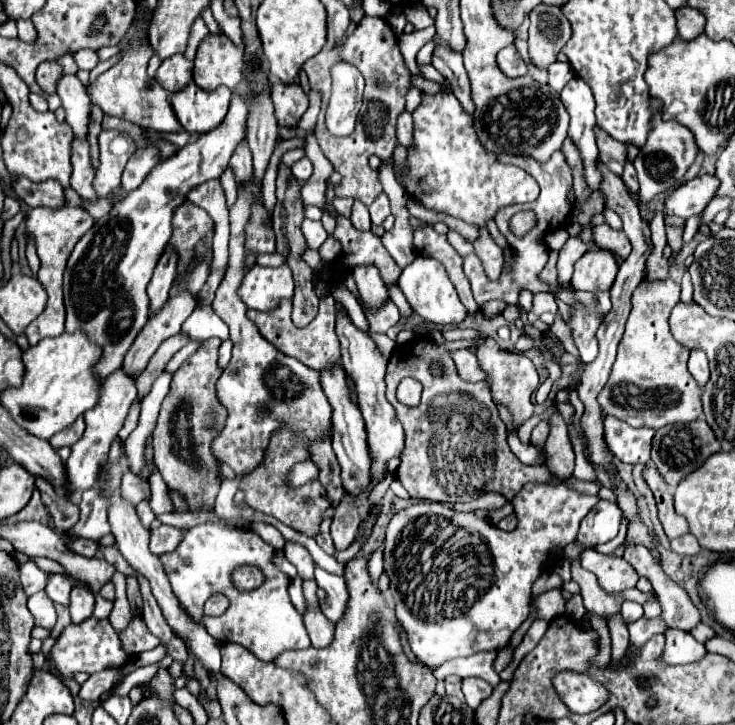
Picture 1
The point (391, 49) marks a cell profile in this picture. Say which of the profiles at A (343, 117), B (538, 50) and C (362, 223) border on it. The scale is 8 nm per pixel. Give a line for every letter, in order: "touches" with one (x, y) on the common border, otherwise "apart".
A: touches (331, 94)
B: apart
C: touches (361, 202)

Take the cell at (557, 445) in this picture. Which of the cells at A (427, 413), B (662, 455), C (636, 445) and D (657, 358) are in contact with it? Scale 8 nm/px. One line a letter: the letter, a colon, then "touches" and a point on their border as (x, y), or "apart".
A: touches (552, 472)
B: apart
C: apart
D: apart

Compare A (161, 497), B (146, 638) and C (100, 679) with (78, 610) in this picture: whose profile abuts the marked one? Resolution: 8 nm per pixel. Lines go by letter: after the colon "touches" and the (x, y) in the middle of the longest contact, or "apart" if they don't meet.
A: apart
B: apart
C: apart

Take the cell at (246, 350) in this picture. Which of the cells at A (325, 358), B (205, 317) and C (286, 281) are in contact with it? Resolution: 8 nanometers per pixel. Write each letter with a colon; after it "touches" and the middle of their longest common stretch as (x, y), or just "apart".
A: touches (275, 346)
B: touches (221, 320)
C: touches (238, 288)

